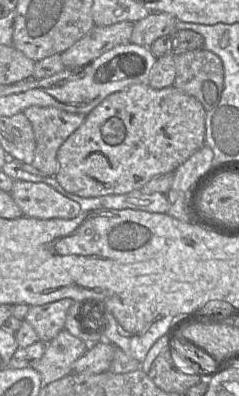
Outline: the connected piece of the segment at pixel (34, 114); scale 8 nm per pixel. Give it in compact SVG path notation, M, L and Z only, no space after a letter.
M39 106L28 107L23 114L30 121L35 138L35 154L31 165L45 176L55 177L57 152L66 139L82 125L85 115Z

